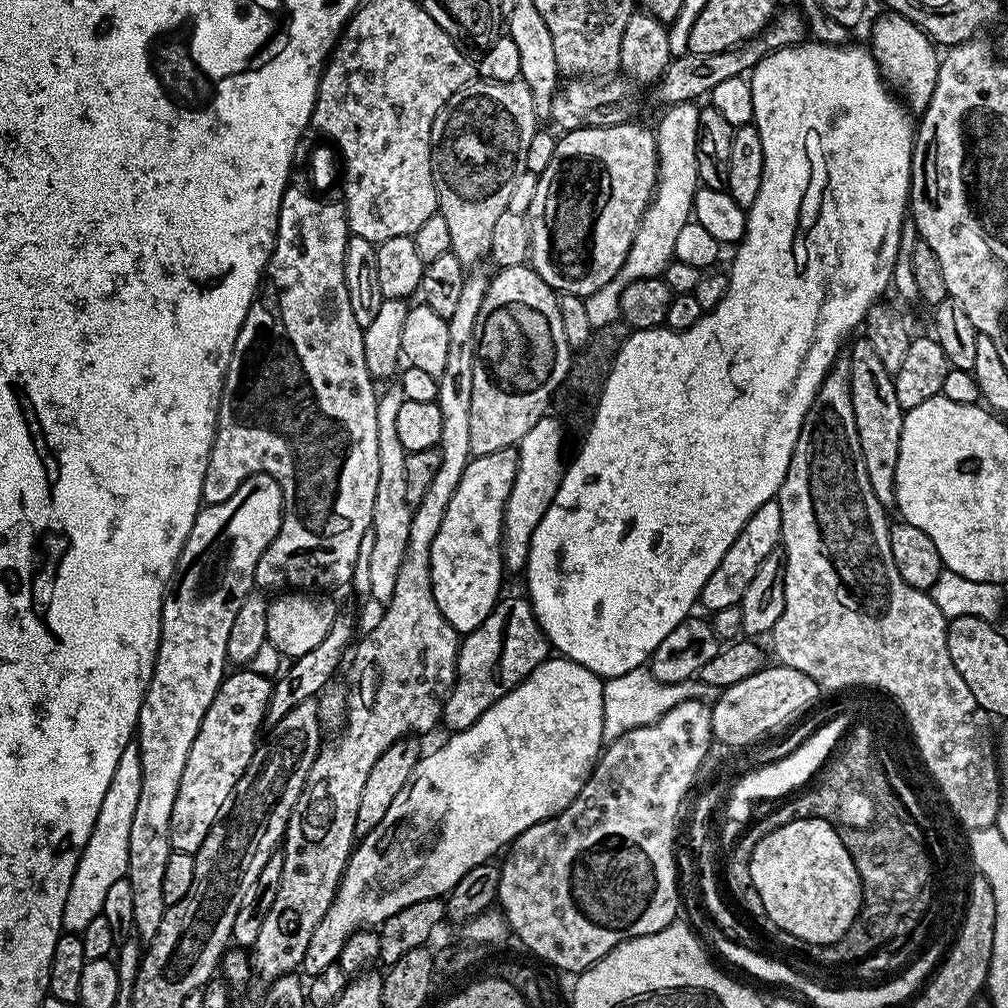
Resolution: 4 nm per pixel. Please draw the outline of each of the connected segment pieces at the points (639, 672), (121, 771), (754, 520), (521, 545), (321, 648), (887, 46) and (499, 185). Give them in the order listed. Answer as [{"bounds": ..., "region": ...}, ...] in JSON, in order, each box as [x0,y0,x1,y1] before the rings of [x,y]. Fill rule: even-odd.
[{"bounds":[603,666,721,741],"region":[[[641,666],[626,674],[609,677],[603,688],[603,734],[605,741],[617,740],[638,726],[649,725],[657,721],[664,713],[678,706],[679,702],[701,700],[709,706],[716,703],[721,689],[704,683],[697,677],[680,683],[660,683],[654,678],[651,669]]]},{"bounds":[62,742,142,933],"region":[[[133,742],[126,746],[126,750],[122,750],[122,758],[118,758],[118,770],[114,770],[114,778],[110,778],[110,786],[106,786],[106,798],[102,798],[102,806],[98,810],[94,830],[86,846],[80,851],[80,861],[74,870],[74,878],[70,882],[70,894],[66,894],[66,906],[62,910],[62,929],[65,933],[84,932],[86,926],[90,926],[90,921],[101,916],[110,886],[113,886],[118,879],[127,877],[130,858],[130,822],[134,822],[138,794],[142,794],[142,762],[140,761],[140,745]]]},{"bounds":[699,498,782,613],"region":[[[773,498],[766,501],[756,513],[749,518],[746,526],[734,538],[730,550],[722,554],[722,562],[718,562],[718,567],[710,578],[706,578],[706,586],[702,586],[700,591],[699,607],[708,608],[709,613],[718,610],[726,610],[726,606],[734,606],[740,603],[742,594],[746,594],[746,586],[750,586],[754,574],[758,574],[758,566],[770,558],[770,554],[777,551],[781,543],[780,531],[782,530],[782,510],[779,499]]]},{"bounds":[504,414,566,573],"region":[[[546,414],[526,433],[518,445],[518,470],[514,478],[512,493],[508,499],[508,508],[504,512],[504,567],[509,573],[523,573],[528,567],[530,538],[542,522],[542,514],[550,506],[554,494],[564,477],[566,456],[564,460],[564,432],[560,429],[561,421],[552,414]]]},{"bounds":[264,614,357,726],"region":[[[344,614],[337,615],[334,626],[330,626],[330,634],[326,634],[326,638],[322,638],[322,642],[318,642],[318,646],[314,646],[314,650],[310,650],[310,654],[295,657],[289,663],[292,665],[289,668],[287,665],[275,677],[268,709],[264,715],[265,725],[271,726],[282,722],[282,718],[286,718],[286,714],[290,714],[290,710],[294,710],[294,706],[298,706],[307,700],[316,700],[331,685],[328,683],[331,682],[332,675],[339,670],[340,659],[343,658],[344,651],[346,651],[345,656],[349,651],[354,637],[357,635],[357,632],[355,632],[356,620],[354,617],[344,616]],[[352,635],[354,635],[353,640]],[[348,643],[350,643],[349,648]]]},{"bounds":[871,10,940,113],"region":[[[891,10],[882,14],[884,15],[878,17],[872,26],[871,54],[879,66],[880,75],[884,77],[885,83],[904,91],[903,99],[913,113],[923,113],[928,108],[934,86],[937,84],[937,72],[940,69],[939,51],[932,38],[904,15],[898,15]]]},{"bounds":[431,79,538,269],"region":[[[521,79],[511,80],[508,83],[494,83],[485,80],[473,81],[462,90],[454,93],[451,98],[449,98],[446,106],[435,116],[434,126],[431,127],[431,172],[435,182],[436,207],[439,216],[446,218],[446,223],[450,229],[451,252],[456,255],[458,262],[464,264],[465,269],[475,269],[477,265],[479,265],[476,263],[489,255],[491,250],[491,234],[493,233],[494,225],[497,223],[497,219],[501,217],[502,212],[508,210],[511,191],[514,190],[514,185],[518,182],[521,174],[527,171],[527,147],[530,146],[530,141],[538,130],[538,124],[536,123],[538,123],[538,117],[534,110],[533,95],[530,92],[530,88],[526,86]]]}]

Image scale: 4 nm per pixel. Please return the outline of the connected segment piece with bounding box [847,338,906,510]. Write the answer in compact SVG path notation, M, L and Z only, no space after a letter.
M863 338L856 339L851 341L852 352L849 351L847 357L850 362L854 422L858 426L858 442L862 446L862 462L866 462L866 478L870 478L870 490L874 490L874 498L878 498L884 509L892 510L896 508L898 450L906 410L898 402L898 394L894 394L893 373L882 366L874 346L870 346L870 342Z

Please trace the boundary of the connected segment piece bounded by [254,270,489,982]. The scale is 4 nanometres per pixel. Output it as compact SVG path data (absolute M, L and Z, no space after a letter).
M480 270L465 275L462 294L454 306L454 314L450 314L447 320L446 370L442 370L442 374L438 377L436 395L436 404L442 410L442 438L438 445L442 454L442 463L438 466L438 474L434 482L430 482L430 490L426 490L422 502L418 502L413 507L410 542L406 546L406 555L402 558L402 567L398 570L398 583L394 586L394 594L381 611L385 612L381 614L380 621L369 630L368 636L359 637L360 645L358 640L355 645L356 653L354 653L355 648L351 653L352 673L349 674L348 680L352 685L346 688L346 711L343 725L338 732L340 737L333 744L325 743L321 747L284 831L282 882L270 906L270 914L266 914L266 919L262 922L258 942L254 945L254 953L256 952L254 972L255 975L257 972L265 982L295 973L304 963L306 946L310 946L314 926L322 922L322 918L331 906L340 888L344 868L348 865L352 849L357 843L358 802L362 799L362 786L366 786L366 774L370 774L370 766L374 766L374 762L382 758L384 751L395 740L403 740L409 734L420 734L416 732L428 732L435 724L439 725L444 715L444 703L448 691L456 681L456 659L461 637L454 630L454 626L446 622L442 610L438 610L438 602L434 602L430 550L434 538L438 535L438 529L442 527L442 518L446 518L446 506L450 506L450 498L454 498L454 490L458 490L458 482L462 482L462 474L466 470L468 461L473 457L470 450L470 398L474 398L474 346L478 310L482 310L482 298L486 298L488 282L489 277L483 276Z

